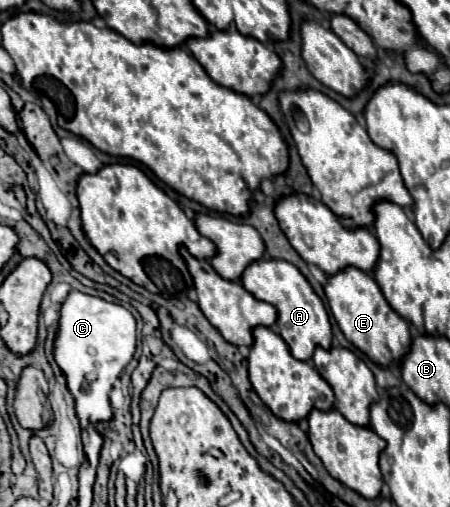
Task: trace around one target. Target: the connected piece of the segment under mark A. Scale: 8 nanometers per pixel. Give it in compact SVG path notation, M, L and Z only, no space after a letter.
M261 259L251 263L241 279L241 285L259 301L271 303L277 309L277 331L285 339L285 343L291 347L291 353L299 361L309 361L317 347L331 349L333 333L329 323L329 313L319 299L319 295L313 291L309 281L301 275L301 271L281 259Z

